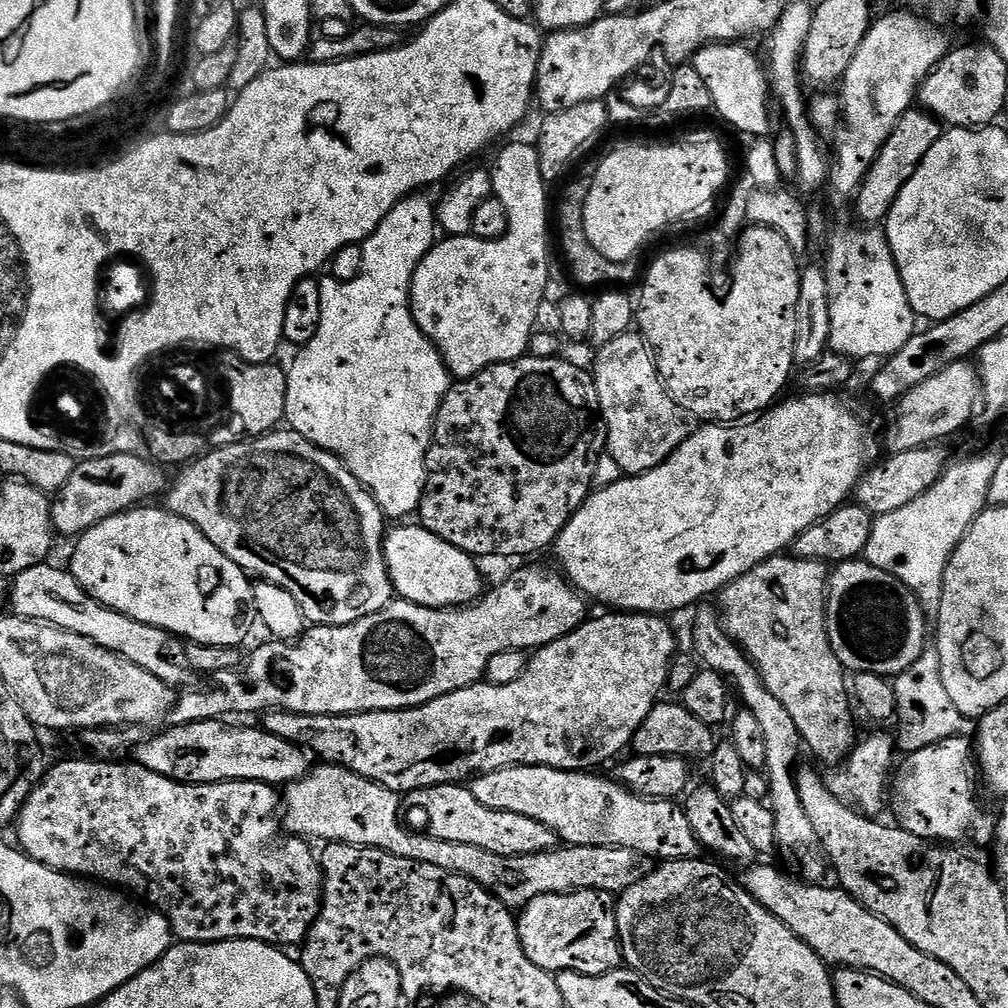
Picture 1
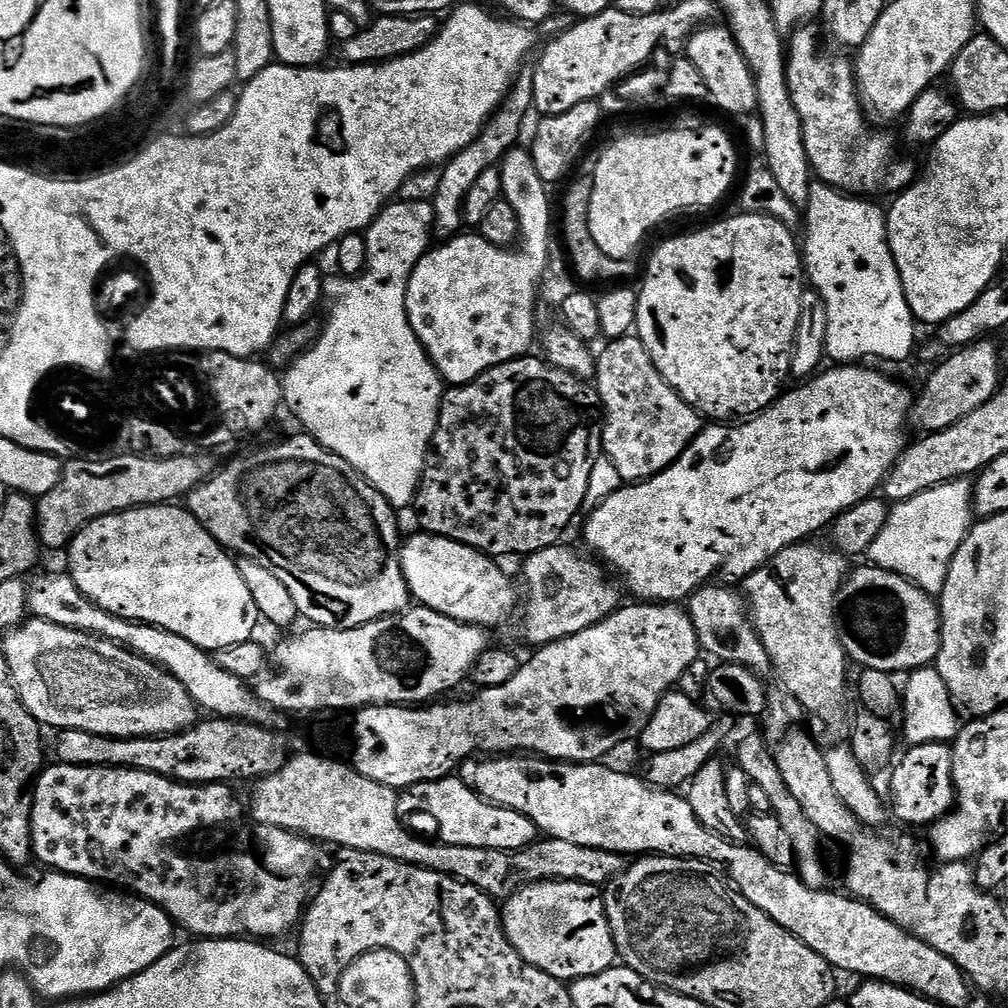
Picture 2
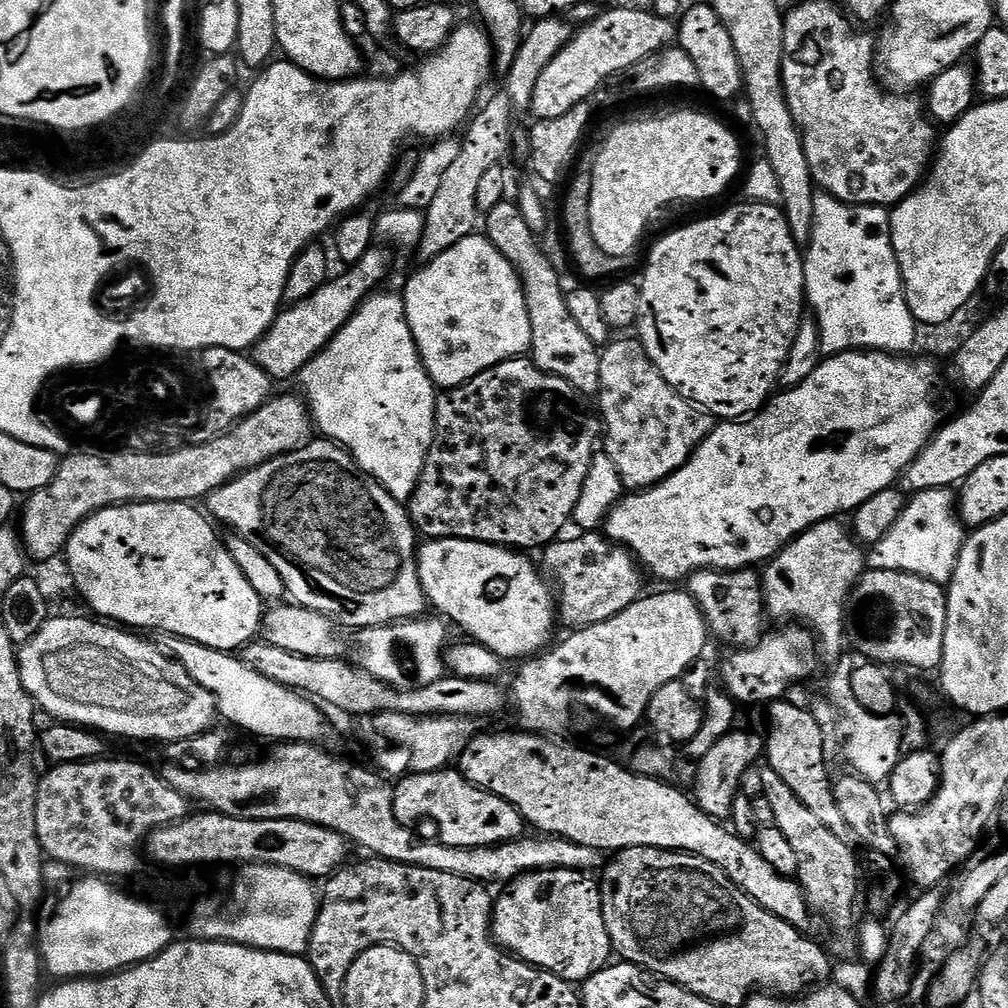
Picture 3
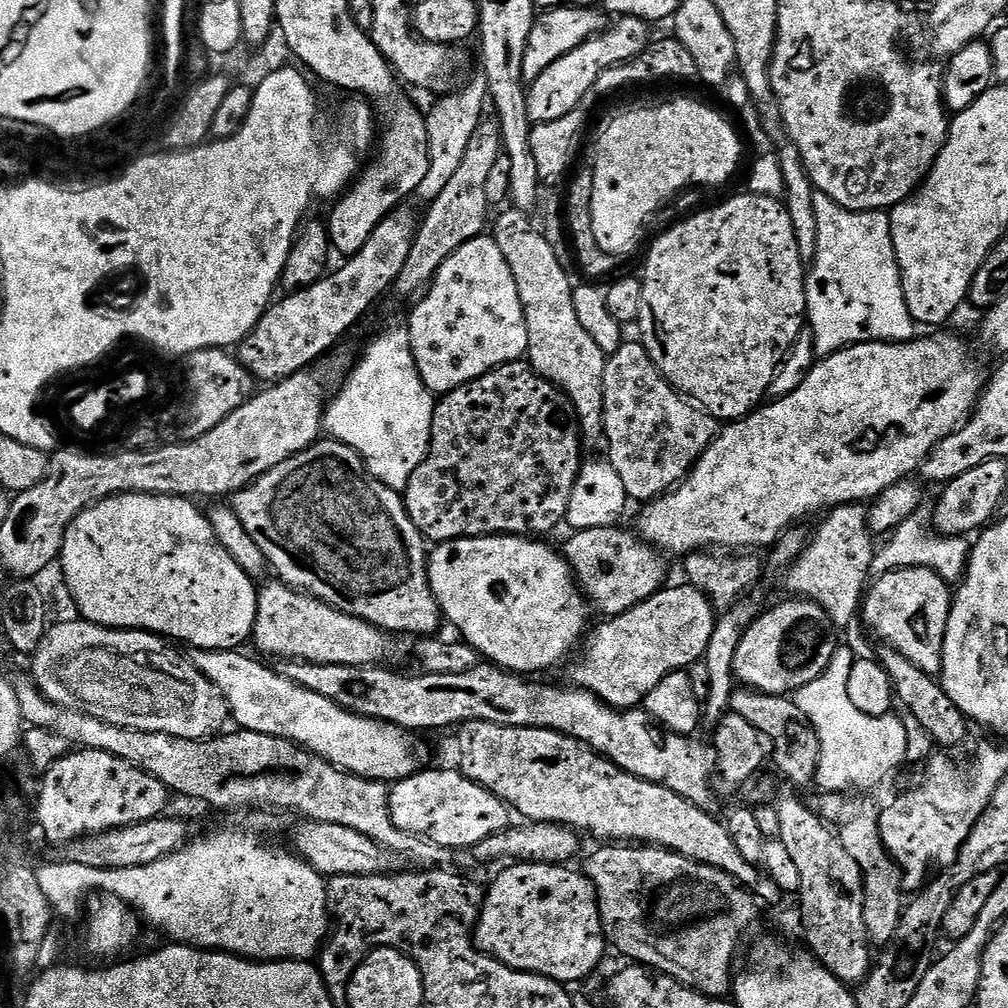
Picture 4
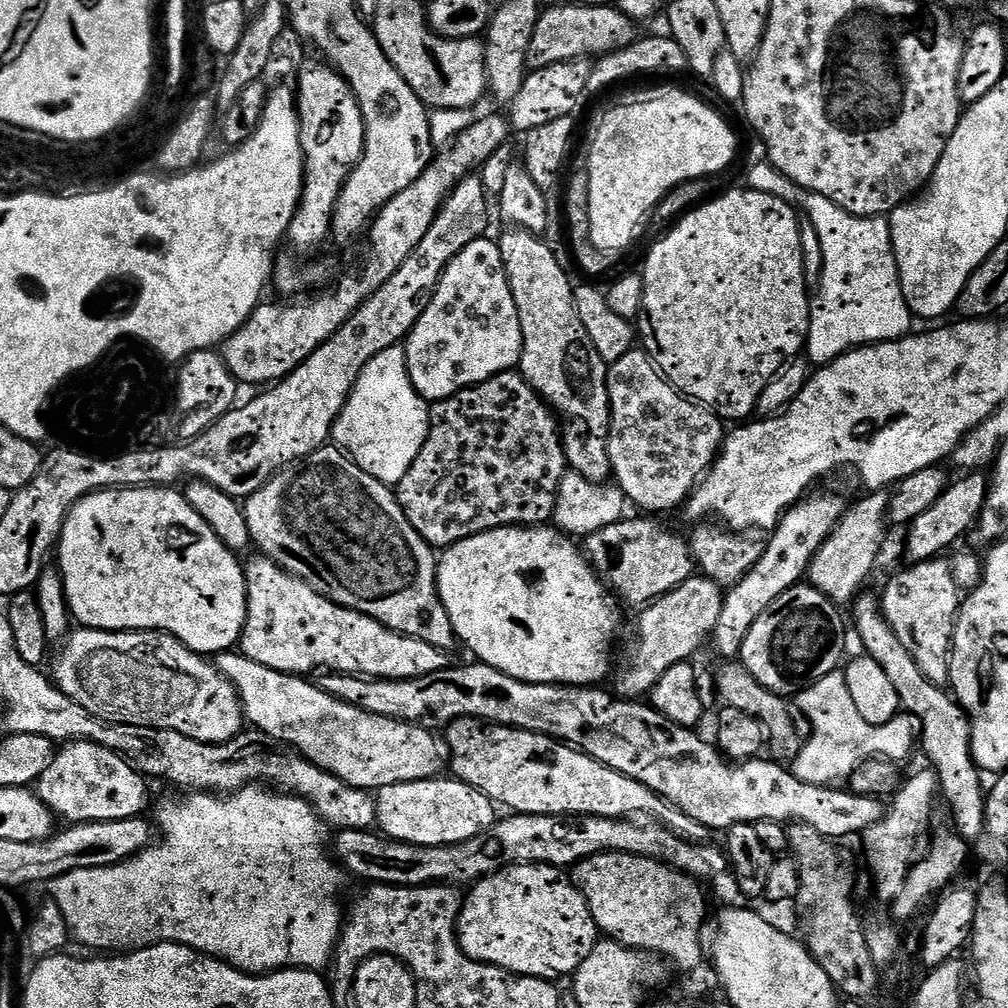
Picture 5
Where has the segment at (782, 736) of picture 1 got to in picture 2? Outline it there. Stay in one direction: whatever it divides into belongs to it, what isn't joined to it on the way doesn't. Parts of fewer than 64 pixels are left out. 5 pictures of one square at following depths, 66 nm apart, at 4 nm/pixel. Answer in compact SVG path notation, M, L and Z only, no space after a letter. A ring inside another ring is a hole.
M705 586L693 592L686 601L686 611L694 622L698 642L705 653L717 656L717 661L726 664L741 664L744 668L761 670L768 668L770 661L760 641L760 635L752 624L750 609L745 597L732 586Z

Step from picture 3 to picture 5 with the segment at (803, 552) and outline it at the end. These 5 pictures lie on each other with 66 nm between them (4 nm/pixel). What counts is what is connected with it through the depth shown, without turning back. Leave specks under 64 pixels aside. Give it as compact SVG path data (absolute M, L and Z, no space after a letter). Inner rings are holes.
M872 490L861 500L856 500L845 507L842 518L834 526L834 530L822 542L822 546L814 554L806 573L807 583L813 588L822 590L836 604L851 605L860 595L880 551L884 548L884 528L888 524L889 493L884 490Z

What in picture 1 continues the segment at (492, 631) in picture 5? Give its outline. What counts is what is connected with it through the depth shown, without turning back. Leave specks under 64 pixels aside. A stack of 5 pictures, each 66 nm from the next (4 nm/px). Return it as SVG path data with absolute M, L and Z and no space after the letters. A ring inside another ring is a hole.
M423 526L415 527L391 529L384 538L384 557L395 595L427 608L455 608L479 600L486 588L476 565L479 563L438 534L430 534Z

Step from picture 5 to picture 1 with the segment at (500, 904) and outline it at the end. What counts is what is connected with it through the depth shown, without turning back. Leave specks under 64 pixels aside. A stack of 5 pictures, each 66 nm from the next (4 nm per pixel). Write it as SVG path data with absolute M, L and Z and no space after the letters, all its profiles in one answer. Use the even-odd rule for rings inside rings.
M583 888L577 892L542 894L523 908L518 916L518 923L526 958L530 958L530 962L534 962L534 966L542 970L553 974L577 972L583 976L603 976L605 972L614 972L621 967L622 953L613 893Z

